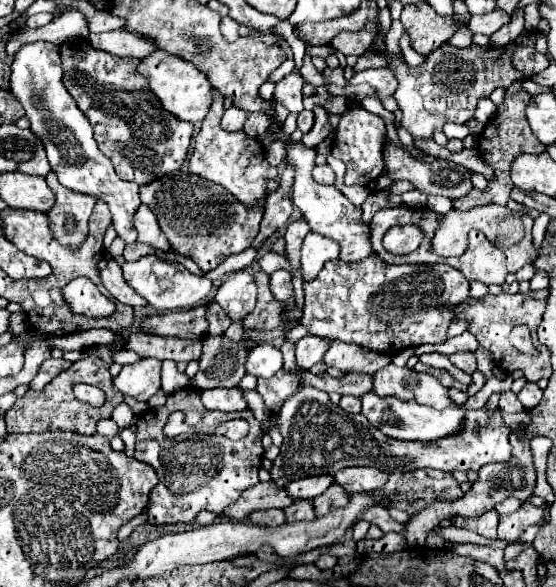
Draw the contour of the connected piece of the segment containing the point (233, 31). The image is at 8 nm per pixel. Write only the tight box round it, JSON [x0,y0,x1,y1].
[220,16,239,42]

